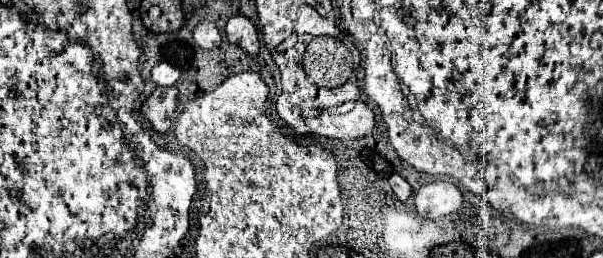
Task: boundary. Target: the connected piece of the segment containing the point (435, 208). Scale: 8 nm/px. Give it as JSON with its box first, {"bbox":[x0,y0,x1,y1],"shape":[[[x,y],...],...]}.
{"bbox":[414,181,462,219],"shape":[[[450,181],[426,183],[414,195],[414,205],[420,215],[438,219],[456,213],[462,206],[462,193]]]}

